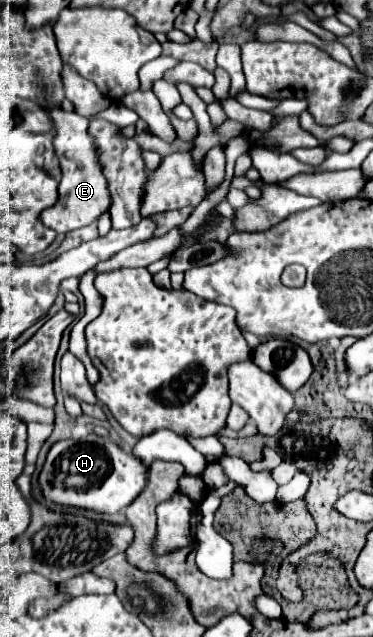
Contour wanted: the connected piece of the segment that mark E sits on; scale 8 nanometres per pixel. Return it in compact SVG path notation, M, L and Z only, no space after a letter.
M47 109L47 111L51 113L57 127L53 135L53 145L61 165L61 181L59 181L59 201L41 213L41 221L63 235L67 231L97 221L111 207L111 193L103 177L103 167L97 157L97 147L91 135L87 133L89 121L85 117L79 117L75 111L73 113L65 113L61 109Z

